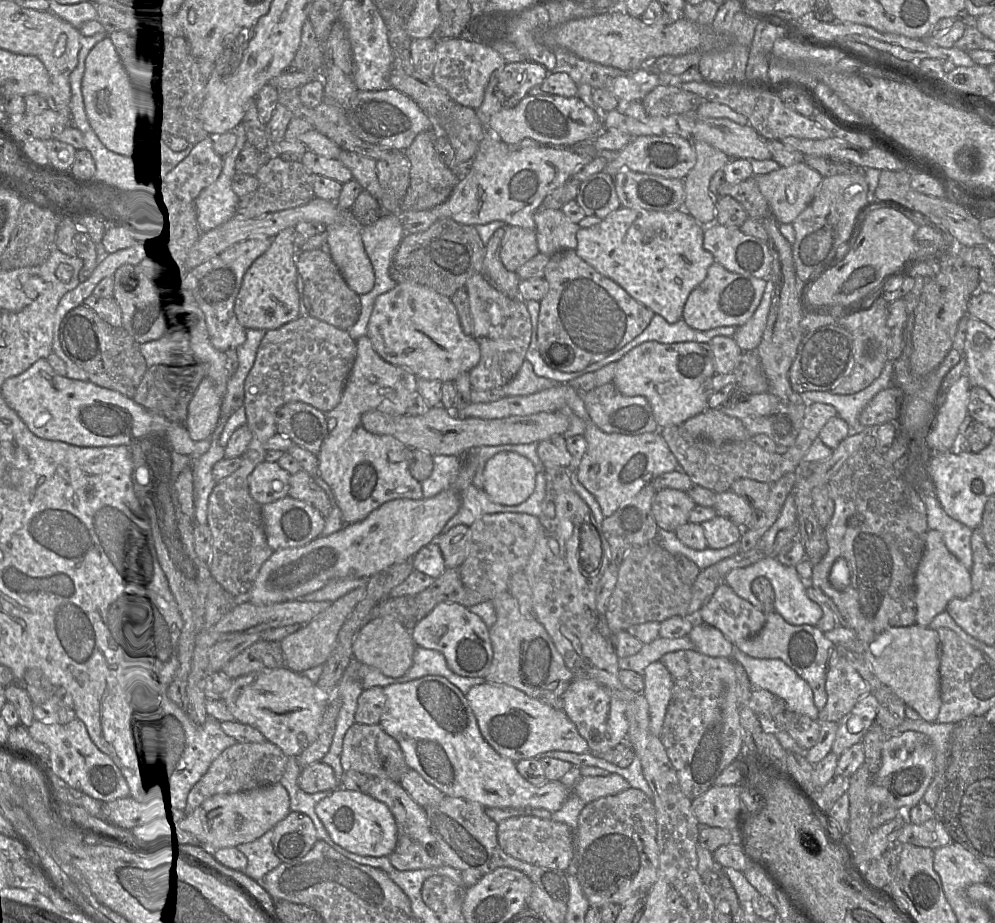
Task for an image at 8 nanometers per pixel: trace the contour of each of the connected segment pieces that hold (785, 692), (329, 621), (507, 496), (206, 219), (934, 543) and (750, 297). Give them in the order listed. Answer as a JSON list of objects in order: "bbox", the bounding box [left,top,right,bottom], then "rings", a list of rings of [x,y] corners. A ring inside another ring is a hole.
[{"bbox":[732,646,819,720],"rings":[[[734,646],[732,658],[745,669],[754,689],[765,689],[784,700],[793,713],[817,720],[819,710],[814,704],[813,692],[806,681],[779,659],[758,659]]]},{"bbox":[280,584,367,673],"rings":[[[367,584],[360,586],[339,599],[318,614],[309,623],[303,625],[298,631],[282,639],[280,647],[285,659],[285,665],[295,673],[309,671],[318,665],[323,665],[336,646],[338,633],[348,616],[366,594]]]},{"bbox":[483,452,536,505],"rings":[[[499,452],[484,466],[483,490],[501,505],[518,505],[534,491],[536,468],[524,456],[515,452]]]},{"bbox":[194,123,247,233],"rings":[[[242,123],[236,126],[234,132],[237,135],[236,146],[223,157],[220,175],[194,201],[197,225],[201,233],[222,225],[236,214],[239,197],[233,192],[231,181],[236,173],[235,160],[247,143],[247,137]]]},{"bbox":[915,530,972,628],"rings":[[[936,530],[927,532],[925,550],[916,571],[915,586],[916,624],[927,628],[936,615],[946,611],[952,599],[964,599],[972,592],[969,570],[949,552],[941,533]]]},{"bbox":[682,262,766,331],"rings":[[[714,262],[708,268],[705,279],[689,294],[683,308],[682,319],[689,327],[699,331],[722,326],[741,326],[752,317],[759,306],[766,280],[730,272],[721,264]]]}]

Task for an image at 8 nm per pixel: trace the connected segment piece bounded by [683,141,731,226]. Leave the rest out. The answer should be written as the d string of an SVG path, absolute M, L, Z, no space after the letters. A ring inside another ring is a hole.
M694 141L696 164L683 179L683 209L704 226L716 223L715 197L709 190L710 180L731 159L724 152L704 141Z

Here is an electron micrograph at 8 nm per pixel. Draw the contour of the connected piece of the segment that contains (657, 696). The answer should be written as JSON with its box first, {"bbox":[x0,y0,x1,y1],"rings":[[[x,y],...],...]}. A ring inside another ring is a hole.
{"bbox":[642,661,672,737],"rings":[[[660,661],[648,665],[643,677],[645,686],[642,693],[649,704],[649,729],[652,734],[659,737],[671,699],[672,678],[667,668]]]}

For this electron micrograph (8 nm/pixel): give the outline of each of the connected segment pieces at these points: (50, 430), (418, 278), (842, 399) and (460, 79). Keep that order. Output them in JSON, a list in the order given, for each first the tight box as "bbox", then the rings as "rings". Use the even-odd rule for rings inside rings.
[{"bbox":[1,358,195,457],"rings":[[[45,358],[38,359],[19,375],[6,379],[1,387],[6,403],[36,436],[80,447],[131,445],[146,437],[161,437],[172,450],[191,457],[195,442],[184,423],[172,422],[148,411],[133,398],[90,381],[57,374]]]},{"bbox":[389,218,485,298],"rings":[[[443,218],[425,231],[403,236],[392,258],[389,275],[396,284],[419,284],[451,298],[459,288],[465,286],[472,275],[484,273],[484,255],[485,245],[473,225]]]},{"bbox":[799,360,893,429],"rings":[[[888,360],[878,378],[857,393],[840,395],[830,391],[811,391],[799,396],[806,404],[817,402],[832,405],[837,411],[837,416],[845,420],[852,429],[860,428],[858,418],[862,410],[879,391],[892,384],[893,362]]]},{"bbox":[432,35,505,109],"rings":[[[465,35],[437,39],[432,79],[455,103],[477,109],[483,102],[490,75],[505,63],[504,58],[491,46],[470,41]]]}]

